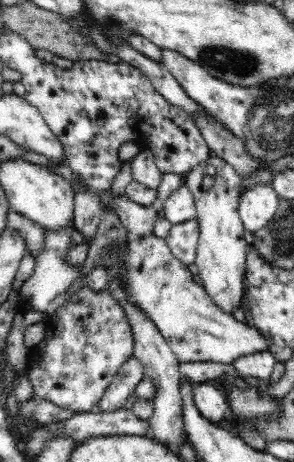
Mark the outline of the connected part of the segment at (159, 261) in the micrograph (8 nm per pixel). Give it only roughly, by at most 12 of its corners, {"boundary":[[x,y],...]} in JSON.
{"boundary":[[157,235],[119,254],[126,301],[179,364],[233,364],[267,336],[219,310]]}

